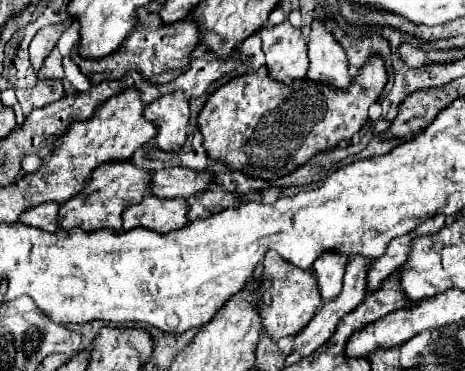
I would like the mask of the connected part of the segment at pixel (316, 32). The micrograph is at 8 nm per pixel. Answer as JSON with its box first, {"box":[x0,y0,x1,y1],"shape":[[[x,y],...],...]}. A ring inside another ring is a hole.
{"box":[307,20,351,90],"shape":[[[317,20],[313,22],[311,28],[308,59],[311,62],[307,71],[308,79],[329,84],[339,90],[347,90],[347,86],[351,86],[351,74],[349,74],[345,50]]]}

